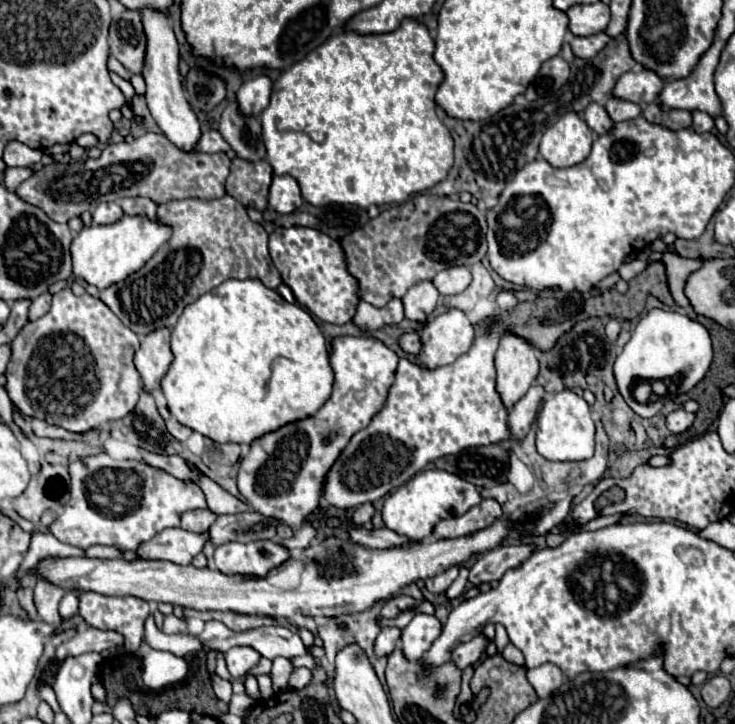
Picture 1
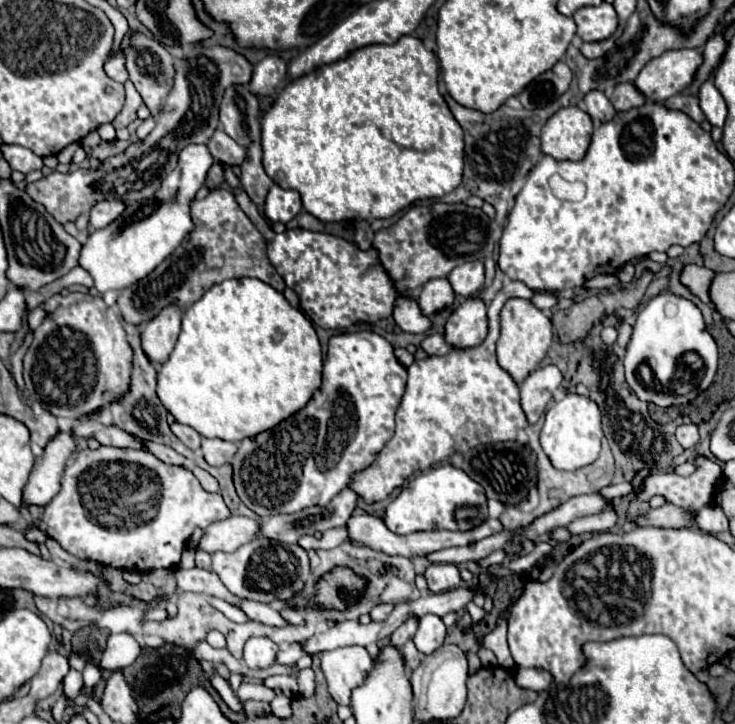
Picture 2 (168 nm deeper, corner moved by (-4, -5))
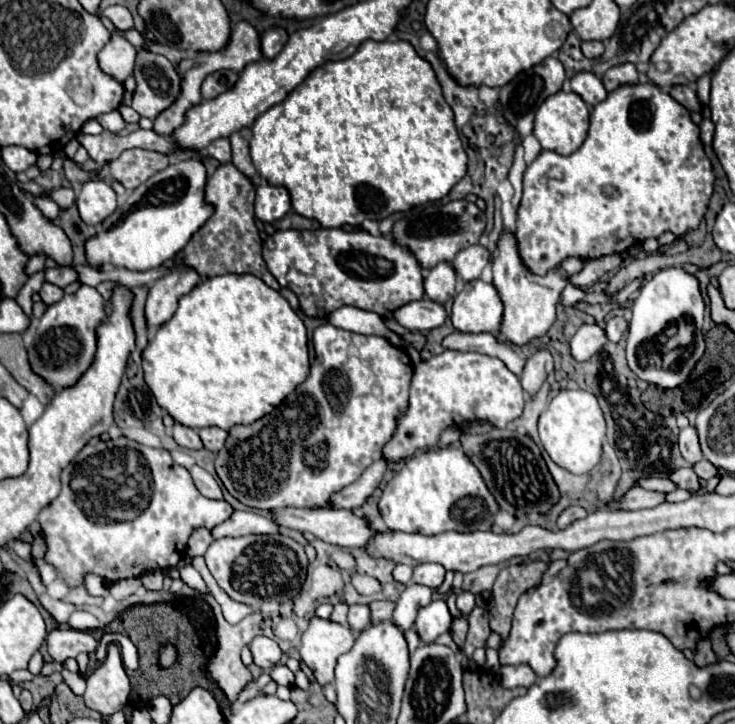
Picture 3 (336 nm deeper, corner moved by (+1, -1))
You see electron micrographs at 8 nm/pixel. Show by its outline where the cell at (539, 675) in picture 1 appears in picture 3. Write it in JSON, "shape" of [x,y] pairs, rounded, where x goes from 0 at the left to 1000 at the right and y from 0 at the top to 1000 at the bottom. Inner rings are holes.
{"shape":[[[706,917],[706,920],[682,920],[679,925],[682,934],[682,945],[687,950],[706,950],[706,948],[725,948],[731,939],[731,931],[725,928],[725,923],[720,923],[717,917]]]}

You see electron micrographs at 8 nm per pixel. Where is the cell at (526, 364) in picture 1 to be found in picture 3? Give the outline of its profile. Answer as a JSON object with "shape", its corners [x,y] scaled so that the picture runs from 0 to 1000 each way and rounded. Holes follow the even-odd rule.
{"shape":[[[693,320],[679,331],[679,354],[671,359],[671,395],[687,423],[684,442],[676,459],[676,470],[687,470],[698,478],[712,478],[725,467],[736,467],[755,445],[755,423],[761,417],[761,406],[771,392],[771,384],[763,381],[761,373],[747,373],[741,381],[722,378],[706,359],[701,326]]]}

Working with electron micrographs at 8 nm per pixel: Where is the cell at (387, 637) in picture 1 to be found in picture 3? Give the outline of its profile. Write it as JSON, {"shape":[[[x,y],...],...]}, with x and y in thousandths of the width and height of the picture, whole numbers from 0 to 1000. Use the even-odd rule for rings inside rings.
{"shape":[[[556,807],[543,823],[543,831],[535,845],[535,862],[540,862],[540,867],[546,870],[556,870],[565,859],[570,840],[581,837],[584,831],[586,831],[586,812],[578,812],[573,807]]]}

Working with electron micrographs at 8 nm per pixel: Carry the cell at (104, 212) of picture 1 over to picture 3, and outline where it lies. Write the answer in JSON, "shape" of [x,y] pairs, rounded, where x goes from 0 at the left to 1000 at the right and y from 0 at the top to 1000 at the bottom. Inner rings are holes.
{"shape":[[[121,249],[110,257],[110,265],[105,271],[105,287],[107,287],[110,304],[116,309],[129,312],[156,293],[159,271],[146,251]]]}

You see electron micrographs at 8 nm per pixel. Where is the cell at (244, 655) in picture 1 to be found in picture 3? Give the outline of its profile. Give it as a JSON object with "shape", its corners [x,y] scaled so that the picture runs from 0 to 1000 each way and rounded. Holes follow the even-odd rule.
{"shape":[[[347,878],[339,890],[344,912],[350,920],[355,920],[361,928],[366,928],[380,912],[382,912],[382,895],[377,892],[374,884],[363,878]]]}

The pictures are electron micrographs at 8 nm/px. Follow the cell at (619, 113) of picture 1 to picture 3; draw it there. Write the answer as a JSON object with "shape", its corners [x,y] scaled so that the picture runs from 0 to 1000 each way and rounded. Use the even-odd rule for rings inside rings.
{"shape":[[[845,88],[845,91],[837,91],[837,94],[831,94],[831,97],[823,99],[820,116],[823,116],[826,127],[834,127],[842,119],[869,116],[869,102],[867,102],[867,97],[864,97],[861,88]]]}

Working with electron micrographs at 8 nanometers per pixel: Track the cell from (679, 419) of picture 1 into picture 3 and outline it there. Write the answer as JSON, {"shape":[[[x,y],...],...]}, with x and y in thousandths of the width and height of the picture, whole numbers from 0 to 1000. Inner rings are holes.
{"shape":[[[935,588],[927,594],[924,599],[924,619],[927,619],[927,627],[935,638],[946,641],[956,633],[956,624],[951,619],[951,602],[948,602],[948,594],[943,588]]]}

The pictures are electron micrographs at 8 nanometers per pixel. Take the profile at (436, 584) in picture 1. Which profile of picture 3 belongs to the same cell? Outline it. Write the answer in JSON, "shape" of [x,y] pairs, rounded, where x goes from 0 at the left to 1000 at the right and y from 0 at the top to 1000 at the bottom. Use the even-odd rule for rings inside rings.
{"shape":[[[570,779],[562,787],[562,804],[584,812],[597,812],[605,801],[605,785],[600,779]]]}

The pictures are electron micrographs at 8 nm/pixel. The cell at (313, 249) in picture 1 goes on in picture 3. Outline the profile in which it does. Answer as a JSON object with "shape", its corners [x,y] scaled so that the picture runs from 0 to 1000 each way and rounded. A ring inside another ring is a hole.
{"shape":[[[434,315],[434,318],[377,318],[358,337],[358,359],[382,395],[396,398],[404,412],[410,431],[426,439],[442,439],[464,423],[483,423],[516,436],[540,428],[543,423],[576,412],[576,378],[573,370],[554,348],[540,340],[535,329],[507,326],[502,320],[469,320],[464,315]]]}

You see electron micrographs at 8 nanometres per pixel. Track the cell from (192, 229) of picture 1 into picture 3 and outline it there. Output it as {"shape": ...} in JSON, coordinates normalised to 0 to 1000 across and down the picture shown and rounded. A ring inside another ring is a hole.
{"shape":[[[301,227],[287,249],[279,257],[279,279],[290,285],[287,301],[263,323],[257,337],[235,356],[233,373],[244,367],[265,370],[273,384],[287,384],[298,378],[344,378],[361,387],[363,395],[380,401],[380,390],[371,384],[366,370],[355,356],[355,329],[347,312],[344,296],[344,276],[347,276],[347,257],[331,243],[317,227]]]}

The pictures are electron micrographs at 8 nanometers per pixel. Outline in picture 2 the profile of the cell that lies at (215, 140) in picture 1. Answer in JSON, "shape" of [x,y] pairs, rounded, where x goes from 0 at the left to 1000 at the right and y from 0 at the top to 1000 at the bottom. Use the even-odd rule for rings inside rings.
{"shape":[[[294,180],[291,182],[291,188],[283,193],[283,207],[286,207],[286,213],[294,218],[294,221],[299,221],[299,224],[305,224],[305,227],[310,227],[310,229],[327,229],[329,227],[329,221],[332,221],[332,215],[335,215],[335,207],[329,204],[329,202],[324,202],[305,180]]]}

